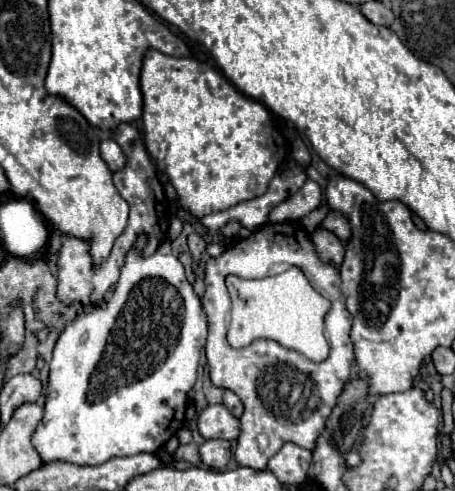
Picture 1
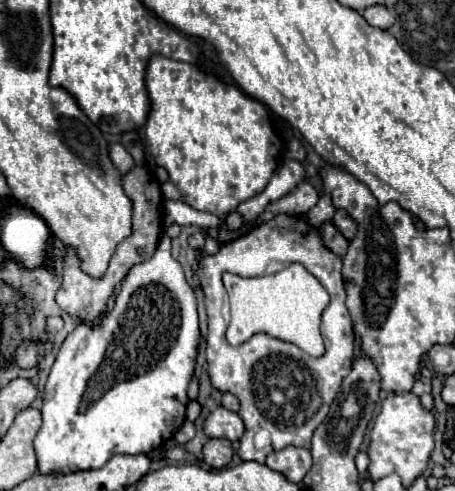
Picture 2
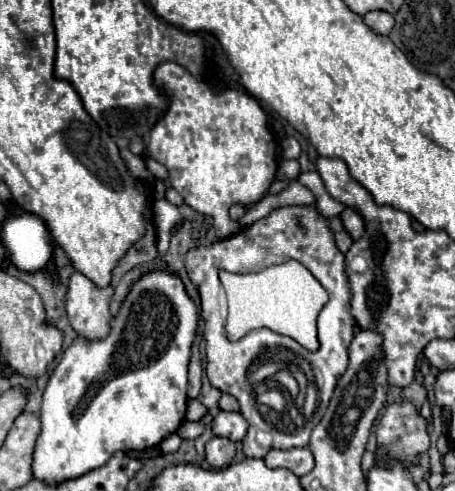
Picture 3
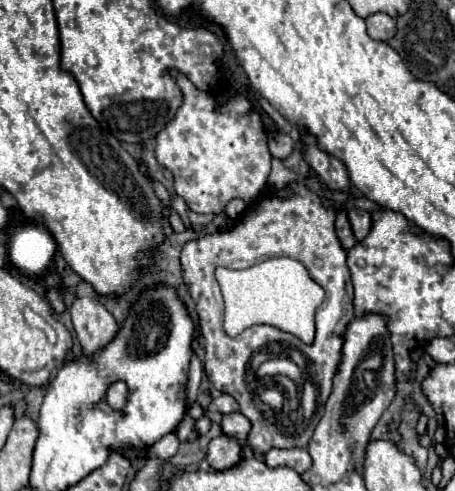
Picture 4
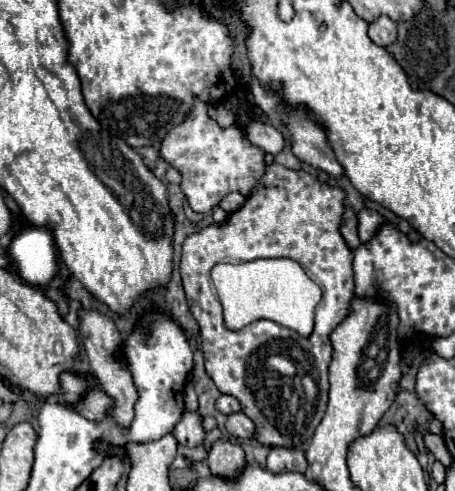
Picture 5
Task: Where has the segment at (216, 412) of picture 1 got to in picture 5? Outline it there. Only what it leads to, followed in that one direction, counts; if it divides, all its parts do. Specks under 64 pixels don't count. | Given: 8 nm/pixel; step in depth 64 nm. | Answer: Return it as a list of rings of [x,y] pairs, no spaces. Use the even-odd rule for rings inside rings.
[[[236,412],[236,414],[230,414],[228,420],[226,420],[226,430],[236,436],[236,438],[254,438],[254,424],[248,416],[244,416],[242,412]]]

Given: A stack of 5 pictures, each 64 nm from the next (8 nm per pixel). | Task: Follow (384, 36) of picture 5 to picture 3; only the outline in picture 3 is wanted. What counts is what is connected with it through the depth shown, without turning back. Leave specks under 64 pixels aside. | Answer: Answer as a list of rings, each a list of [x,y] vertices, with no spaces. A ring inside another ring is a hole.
[[[372,10],[372,12],[366,12],[364,16],[364,22],[374,30],[374,32],[380,32],[380,34],[390,34],[392,30],[392,24],[394,24],[394,16],[388,14],[388,12],[382,12],[382,10]]]

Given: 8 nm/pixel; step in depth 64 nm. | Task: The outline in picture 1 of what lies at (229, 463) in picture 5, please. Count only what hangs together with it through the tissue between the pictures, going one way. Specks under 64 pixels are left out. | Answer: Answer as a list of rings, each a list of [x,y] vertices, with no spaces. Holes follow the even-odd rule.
[[[206,440],[200,446],[202,462],[214,470],[226,470],[230,456],[232,456],[232,452],[230,452],[228,440]]]

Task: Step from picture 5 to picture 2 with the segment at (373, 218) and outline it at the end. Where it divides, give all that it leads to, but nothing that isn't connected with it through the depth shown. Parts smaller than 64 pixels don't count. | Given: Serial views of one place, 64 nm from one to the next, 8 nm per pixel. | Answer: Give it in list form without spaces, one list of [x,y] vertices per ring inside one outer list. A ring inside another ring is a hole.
[[[336,210],[330,222],[332,222],[340,232],[342,232],[344,238],[352,240],[352,238],[356,236],[356,222],[354,222],[354,220],[344,212],[344,210]]]

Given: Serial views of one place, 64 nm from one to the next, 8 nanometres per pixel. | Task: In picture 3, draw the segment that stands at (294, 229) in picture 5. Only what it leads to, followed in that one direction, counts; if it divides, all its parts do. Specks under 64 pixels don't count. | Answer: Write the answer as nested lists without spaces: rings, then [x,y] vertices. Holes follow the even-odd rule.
[[[276,208],[268,218],[258,220],[256,224],[252,224],[250,228],[234,234],[232,238],[226,240],[218,240],[212,242],[210,246],[198,246],[192,248],[186,254],[186,270],[190,280],[198,286],[200,292],[200,308],[202,308],[202,316],[206,320],[206,374],[208,380],[214,388],[218,388],[220,392],[232,394],[238,402],[240,402],[240,414],[244,416],[244,420],[248,422],[248,434],[242,440],[242,452],[248,458],[264,458],[268,454],[268,450],[272,448],[294,448],[294,446],[308,446],[310,442],[310,434],[314,430],[314,426],[322,420],[324,412],[328,410],[330,398],[338,386],[340,376],[346,372],[348,366],[348,346],[352,342],[354,336],[354,318],[350,314],[350,284],[346,278],[346,270],[344,270],[344,254],[336,248],[336,244],[332,244],[332,232],[328,232],[328,220],[322,218],[316,208]],[[288,260],[297,260],[302,262],[314,276],[316,280],[328,290],[330,300],[328,304],[322,308],[320,316],[318,316],[318,340],[320,340],[320,350],[318,352],[308,352],[306,348],[302,348],[300,344],[296,344],[296,340],[288,338],[288,336],[280,336],[268,328],[260,328],[260,330],[252,330],[248,332],[240,342],[230,342],[224,334],[224,324],[228,313],[227,298],[224,295],[224,290],[220,288],[220,280],[218,280],[218,272],[220,270],[228,270],[233,273],[245,273],[246,271],[260,269],[263,264],[263,269],[281,264]],[[262,364],[282,364],[286,368],[266,376],[266,378],[256,378],[256,370]],[[290,366],[296,366],[308,380],[306,384],[306,396],[300,392],[298,382],[292,378],[290,374]],[[264,432],[268,434],[272,440],[266,444],[258,442],[258,434]]]

